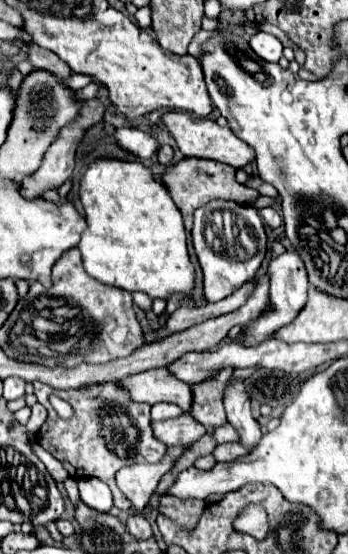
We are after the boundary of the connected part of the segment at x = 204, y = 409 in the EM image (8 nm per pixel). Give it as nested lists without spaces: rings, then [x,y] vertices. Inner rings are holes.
[[[223,369],[215,379],[191,385],[193,407],[189,413],[207,429],[215,429],[227,423],[225,407],[223,407],[223,391],[229,375],[231,375],[231,369]]]

